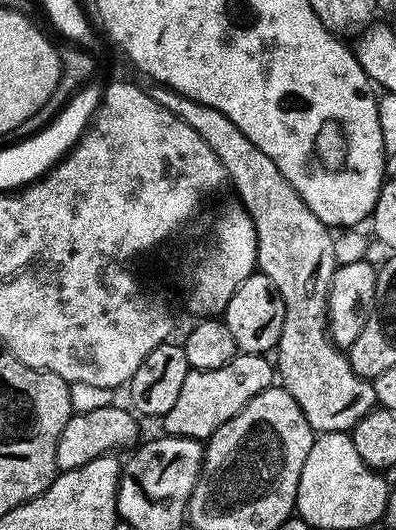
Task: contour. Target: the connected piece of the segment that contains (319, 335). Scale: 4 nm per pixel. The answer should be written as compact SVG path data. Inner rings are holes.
M153 86L149 90L150 97L160 103L168 111L172 111L207 143L225 167L227 178L234 183L234 187L241 199L241 206L250 217L251 225L256 227L257 235L257 268L259 272L272 279L274 290L280 295L284 303L284 327L280 331L280 339L276 346L276 373L280 378L281 388L286 389L300 403L300 411L304 411L304 419L314 428L315 434L320 433L350 433L368 411L378 405L373 380L356 375L352 371L349 356L339 349L330 339L326 324L326 304L330 298L330 284L334 278L336 262L334 260L335 234L331 226L326 225L300 199L296 187L280 175L280 167L272 163L272 159L261 151L223 112L215 108L190 100L183 93L176 92L166 86Z

